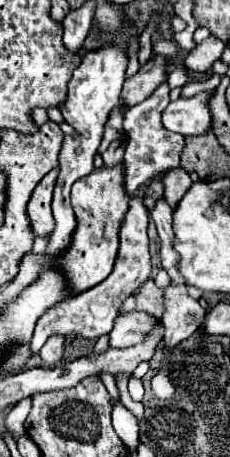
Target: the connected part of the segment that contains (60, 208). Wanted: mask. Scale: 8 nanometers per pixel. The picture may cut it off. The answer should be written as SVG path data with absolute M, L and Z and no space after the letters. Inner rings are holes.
M109 43L97 51L87 51L81 65L75 69L75 73L69 81L69 95L67 95L67 101L61 105L61 113L63 113L65 123L75 127L75 131L79 135L75 138L65 135L63 149L59 155L61 171L59 171L59 179L57 179L55 193L53 193L53 205L51 205L53 217L55 217L55 229L51 233L47 255L57 255L71 241L71 233L75 229L75 215L73 215L73 209L69 203L69 191L77 179L81 179L93 171L93 155L97 153L97 147L101 145L107 117L109 117L111 109L121 101L121 89L125 83L127 65L129 65L127 51L115 43Z

